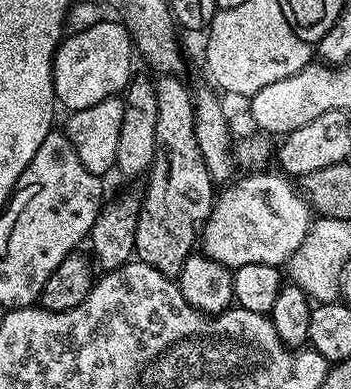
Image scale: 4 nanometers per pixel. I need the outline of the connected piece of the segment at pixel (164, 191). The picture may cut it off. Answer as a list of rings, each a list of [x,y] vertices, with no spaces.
[[[159,75],[154,78],[157,95],[157,143],[155,158],[151,160],[151,168],[146,174],[147,190],[141,193],[139,218],[135,232],[135,257],[149,267],[161,271],[167,277],[178,278],[185,259],[196,248],[197,238],[208,217],[217,196],[216,182],[211,180],[205,161],[197,147],[195,135],[195,109],[192,90],[187,90],[173,75]]]

